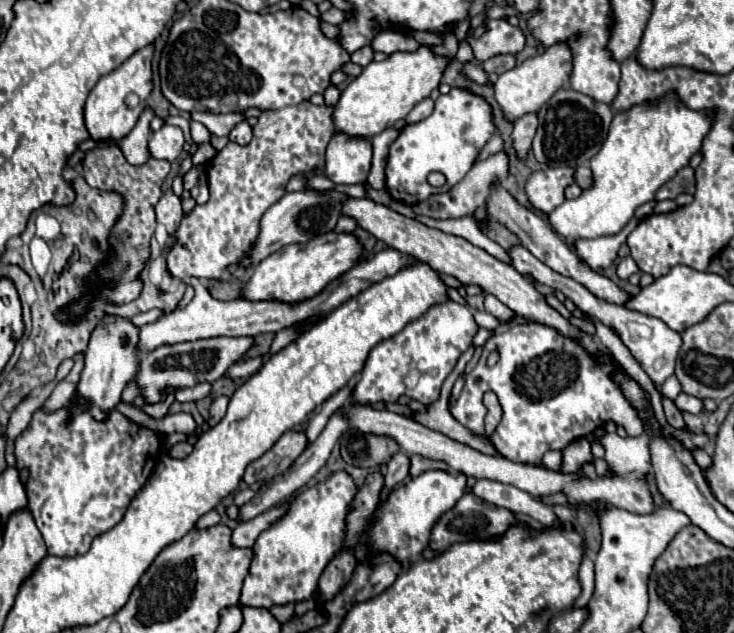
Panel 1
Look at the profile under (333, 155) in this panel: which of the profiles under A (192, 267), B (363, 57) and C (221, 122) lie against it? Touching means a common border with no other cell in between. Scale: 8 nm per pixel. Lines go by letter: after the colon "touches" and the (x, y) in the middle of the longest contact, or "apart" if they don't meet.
A: touches (326, 149)
B: apart
C: apart

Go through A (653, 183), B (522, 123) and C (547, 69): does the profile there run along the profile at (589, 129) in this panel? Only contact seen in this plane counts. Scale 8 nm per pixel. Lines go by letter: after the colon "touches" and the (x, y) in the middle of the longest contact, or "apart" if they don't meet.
A: touches (605, 139)
B: touches (536, 130)
C: touches (550, 97)

